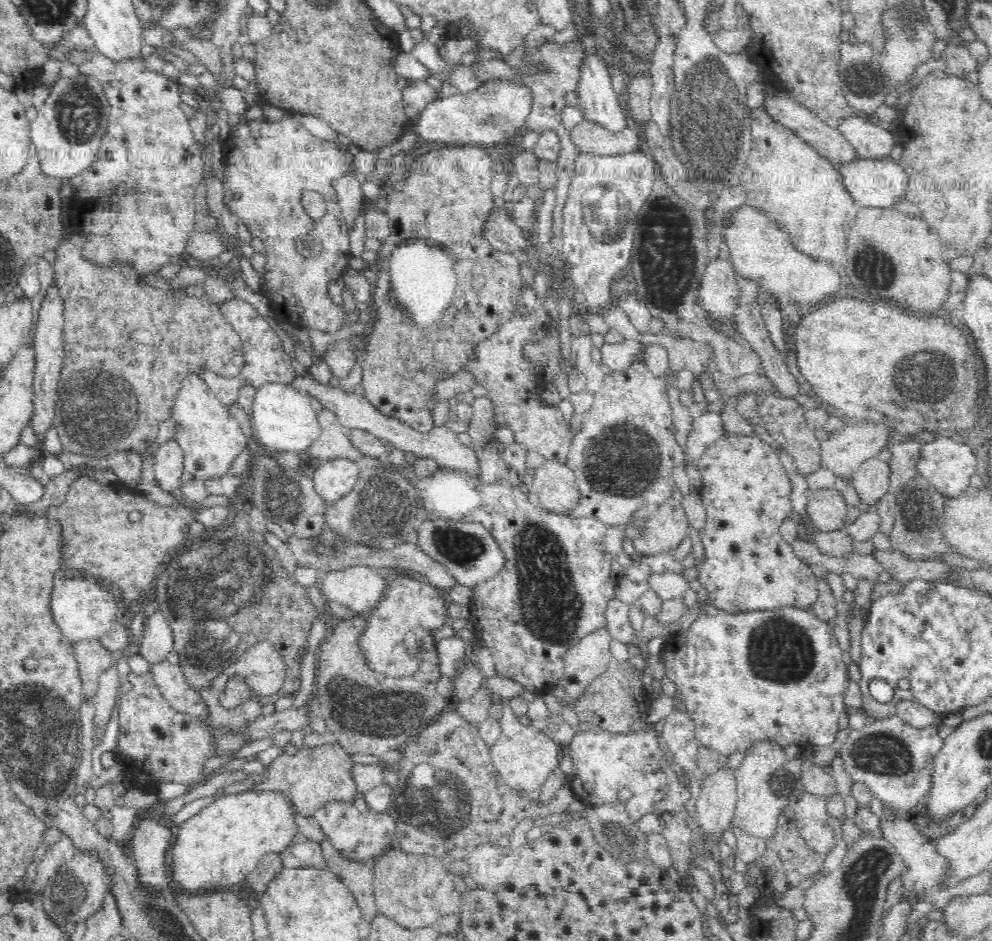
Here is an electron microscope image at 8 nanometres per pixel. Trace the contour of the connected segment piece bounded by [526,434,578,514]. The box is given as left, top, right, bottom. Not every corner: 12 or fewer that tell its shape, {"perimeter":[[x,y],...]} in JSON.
{"perimeter":[[532,450],[526,467],[541,506],[564,514],[578,500],[574,471]]}

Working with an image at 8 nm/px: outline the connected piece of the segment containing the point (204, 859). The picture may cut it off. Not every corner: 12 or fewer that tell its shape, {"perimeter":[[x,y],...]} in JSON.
{"perimeter":[[284,792],[224,794],[175,831],[186,894],[238,889],[300,834]]}

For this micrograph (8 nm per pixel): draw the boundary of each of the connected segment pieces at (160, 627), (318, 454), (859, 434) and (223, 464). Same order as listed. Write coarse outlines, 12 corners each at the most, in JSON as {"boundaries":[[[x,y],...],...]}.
{"boundaries":[[[160,610],[148,616],[139,654],[149,666],[173,650],[173,632]],[[333,411],[318,414],[320,436],[308,451],[326,461],[347,458],[362,453],[349,441]],[[844,425],[822,440],[818,465],[844,481],[865,455],[877,455],[891,430]],[[183,376],[169,415],[183,470],[228,474],[249,442],[204,379]]]}

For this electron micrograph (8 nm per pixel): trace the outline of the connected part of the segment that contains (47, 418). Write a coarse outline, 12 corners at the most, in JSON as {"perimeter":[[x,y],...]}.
{"perimeter":[[57,279],[40,302],[30,339],[34,416],[44,438],[54,425],[65,341]]}

